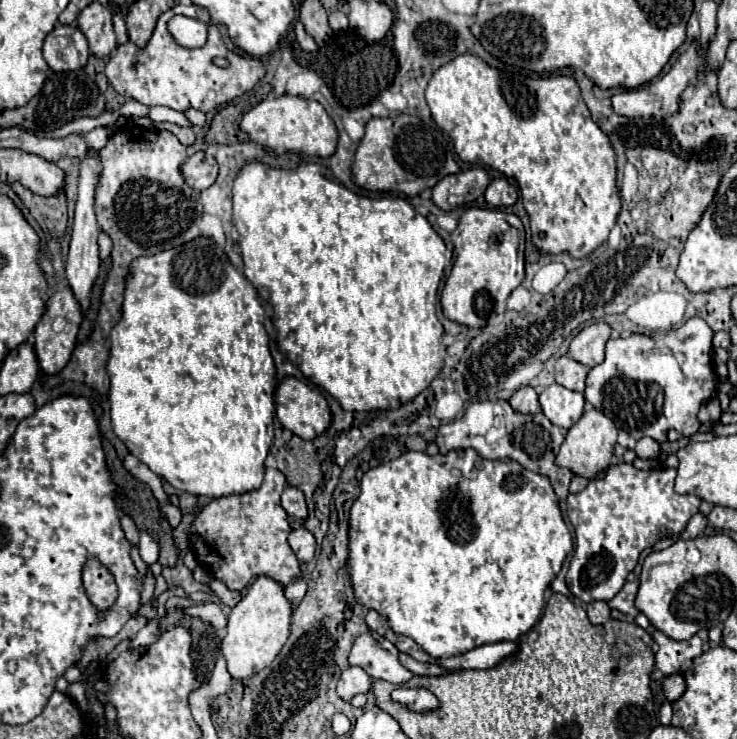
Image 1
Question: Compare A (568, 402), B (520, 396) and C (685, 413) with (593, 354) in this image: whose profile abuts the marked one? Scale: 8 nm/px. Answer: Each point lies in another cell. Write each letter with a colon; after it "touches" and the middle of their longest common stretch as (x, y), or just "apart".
A: apart
B: apart
C: touches (603, 355)

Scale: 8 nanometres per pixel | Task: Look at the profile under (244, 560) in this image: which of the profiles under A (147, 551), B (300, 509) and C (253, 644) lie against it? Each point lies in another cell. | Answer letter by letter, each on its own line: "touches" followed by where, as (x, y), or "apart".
A: apart
B: touches (282, 506)
C: touches (268, 577)

